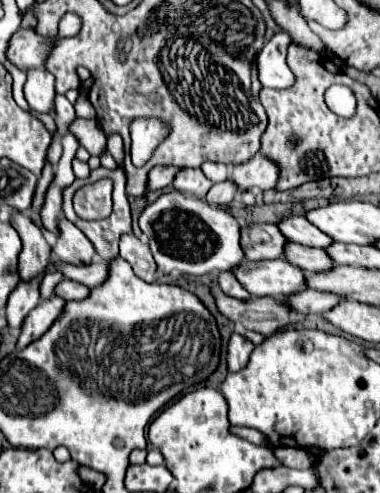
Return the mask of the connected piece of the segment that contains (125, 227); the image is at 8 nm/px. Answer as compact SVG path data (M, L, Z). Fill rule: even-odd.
M101 166L101 168L93 170L87 180L75 180L75 182L73 182L69 188L65 188L65 192L63 192L63 212L65 212L65 218L67 218L69 222L73 222L73 224L91 240L91 244L95 246L97 254L99 254L103 260L107 260L107 262L113 260L113 258L119 254L119 238L121 238L121 234L129 234L129 232L131 232L131 214L129 214L129 202L127 202L127 194L125 194L125 174L123 174L119 168L113 172L113 170L107 170L107 168ZM101 178L113 180L113 212L111 212L109 218L103 218L103 220L83 220L83 218L79 218L79 216L75 214L75 210L73 210L73 204L71 204L73 194L75 194L79 188L83 188L83 186L87 186L87 184L93 184L93 182L97 182L97 180L101 180Z

